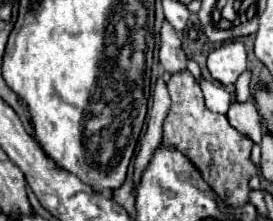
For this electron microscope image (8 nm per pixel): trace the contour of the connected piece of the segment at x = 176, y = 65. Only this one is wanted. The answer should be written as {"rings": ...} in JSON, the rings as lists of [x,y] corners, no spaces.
{"rings":[[[164,20],[160,30],[160,66],[172,74],[186,70],[186,54],[182,52],[180,38],[168,20]]]}

